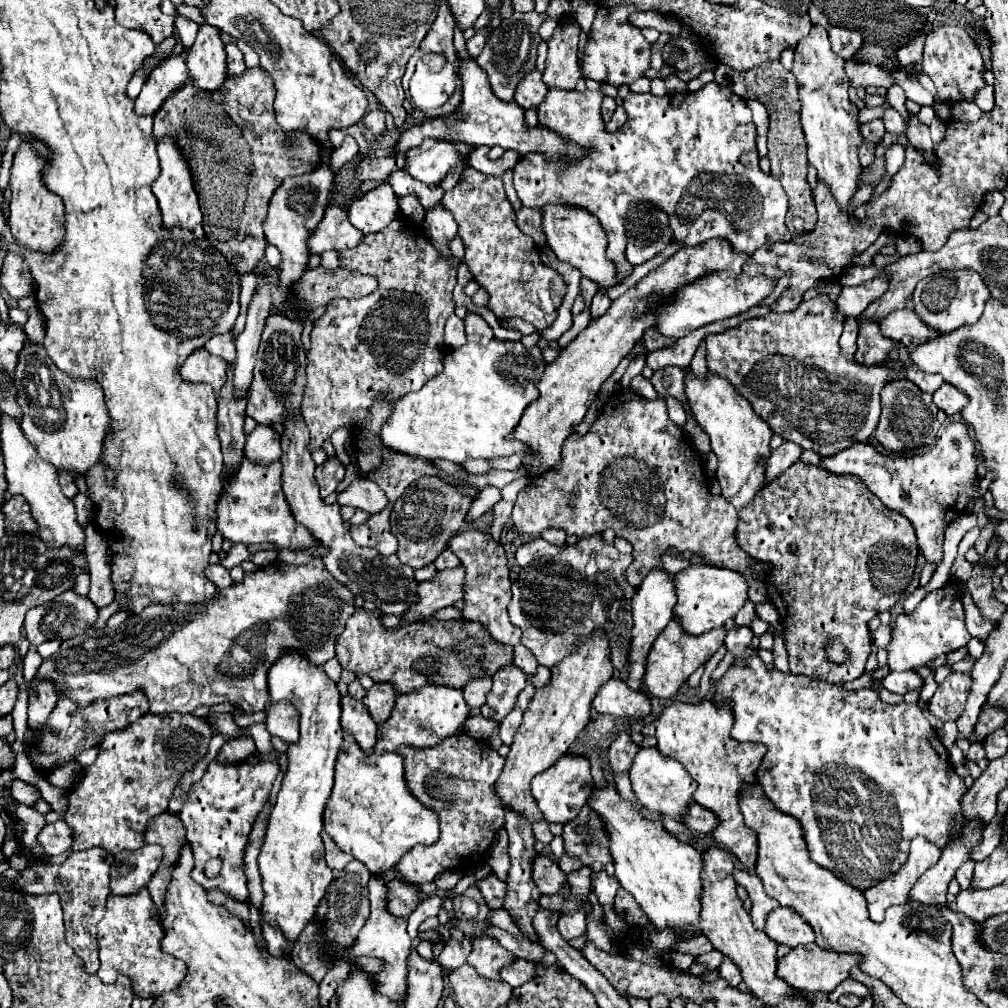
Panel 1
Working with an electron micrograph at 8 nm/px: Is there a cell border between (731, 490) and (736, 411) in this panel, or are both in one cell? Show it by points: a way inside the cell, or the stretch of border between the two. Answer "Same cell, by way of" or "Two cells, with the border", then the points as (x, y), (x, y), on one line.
Same cell, by way of (735, 452)

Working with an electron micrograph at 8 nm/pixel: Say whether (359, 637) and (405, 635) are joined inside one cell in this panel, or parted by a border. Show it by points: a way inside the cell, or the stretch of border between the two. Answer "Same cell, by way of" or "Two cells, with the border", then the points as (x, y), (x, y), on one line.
Same cell, by way of (382, 634)

